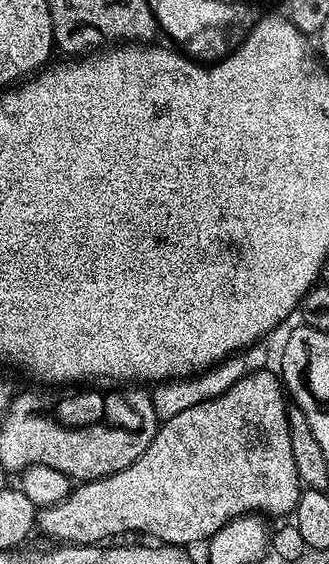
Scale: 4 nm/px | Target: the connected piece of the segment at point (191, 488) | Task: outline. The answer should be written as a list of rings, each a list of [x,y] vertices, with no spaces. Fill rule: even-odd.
[[[265,367],[254,371],[238,379],[238,383],[225,393],[189,407],[163,422],[146,451],[125,470],[77,484],[66,499],[49,509],[40,509],[39,532],[70,545],[104,543],[109,539],[123,538],[120,537],[123,533],[149,533],[152,536],[149,538],[166,545],[192,547],[195,541],[207,542],[226,523],[246,513],[291,514],[300,498],[302,486],[290,448],[290,407],[286,402],[284,383],[270,370]]]

